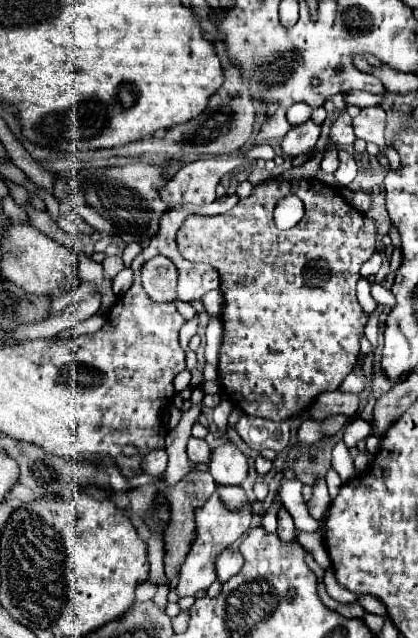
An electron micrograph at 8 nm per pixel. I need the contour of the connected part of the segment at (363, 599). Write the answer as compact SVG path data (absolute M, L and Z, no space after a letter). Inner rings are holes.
M360 593L360 595L356 595L356 601L358 601L358 605L362 605L370 613L376 613L376 615L382 615L382 617L386 615L386 607L376 597L372 597L372 595Z

